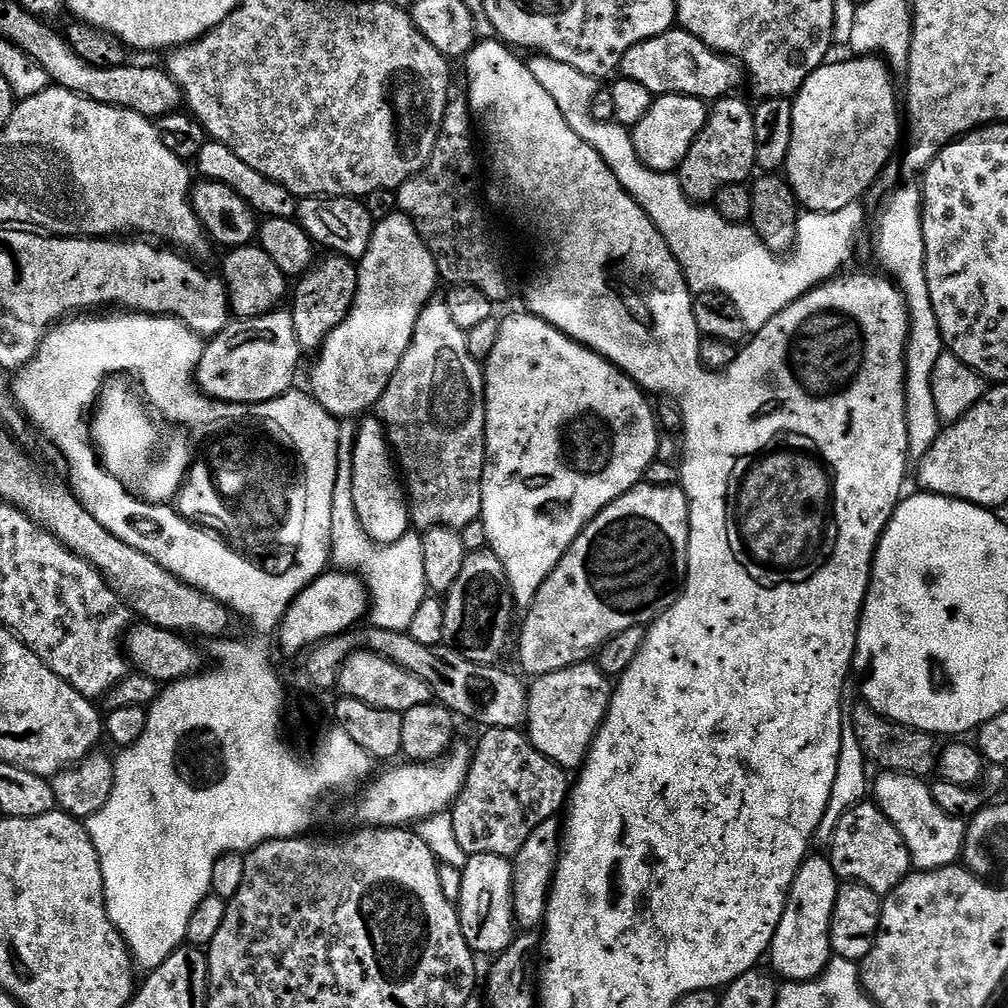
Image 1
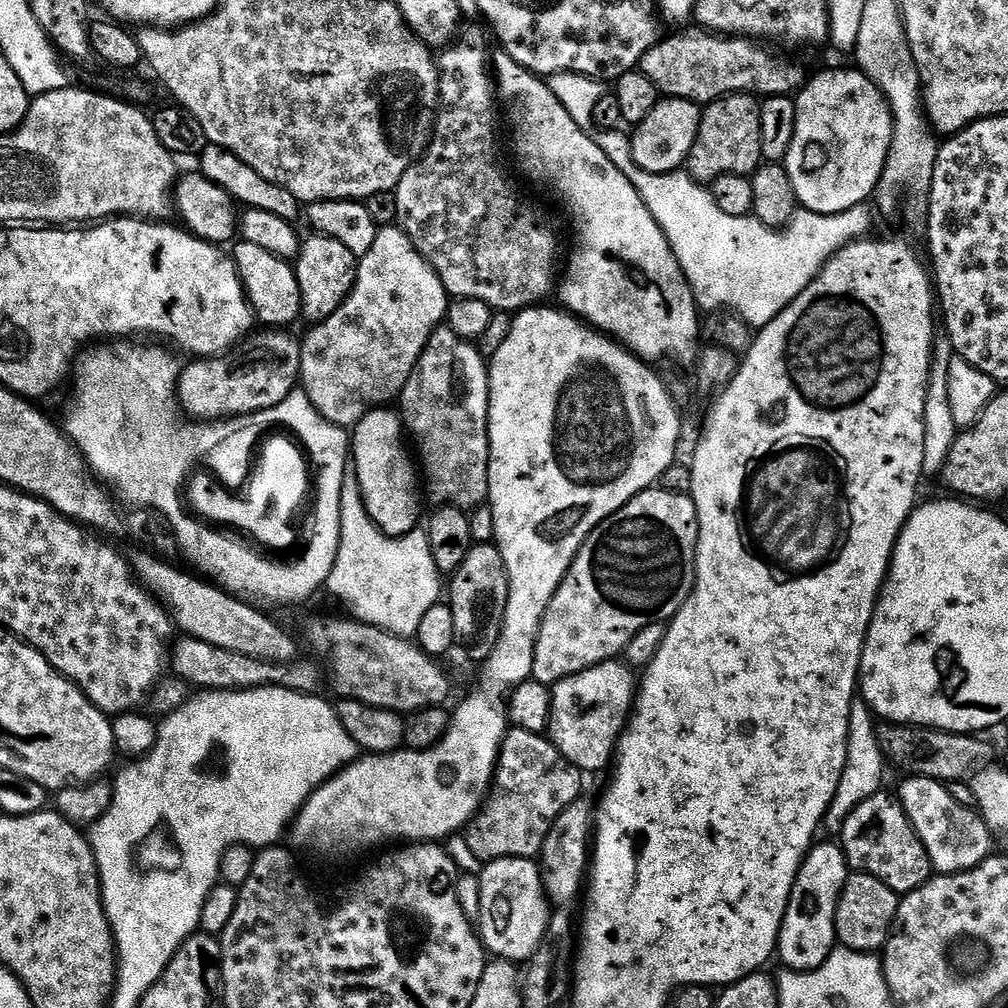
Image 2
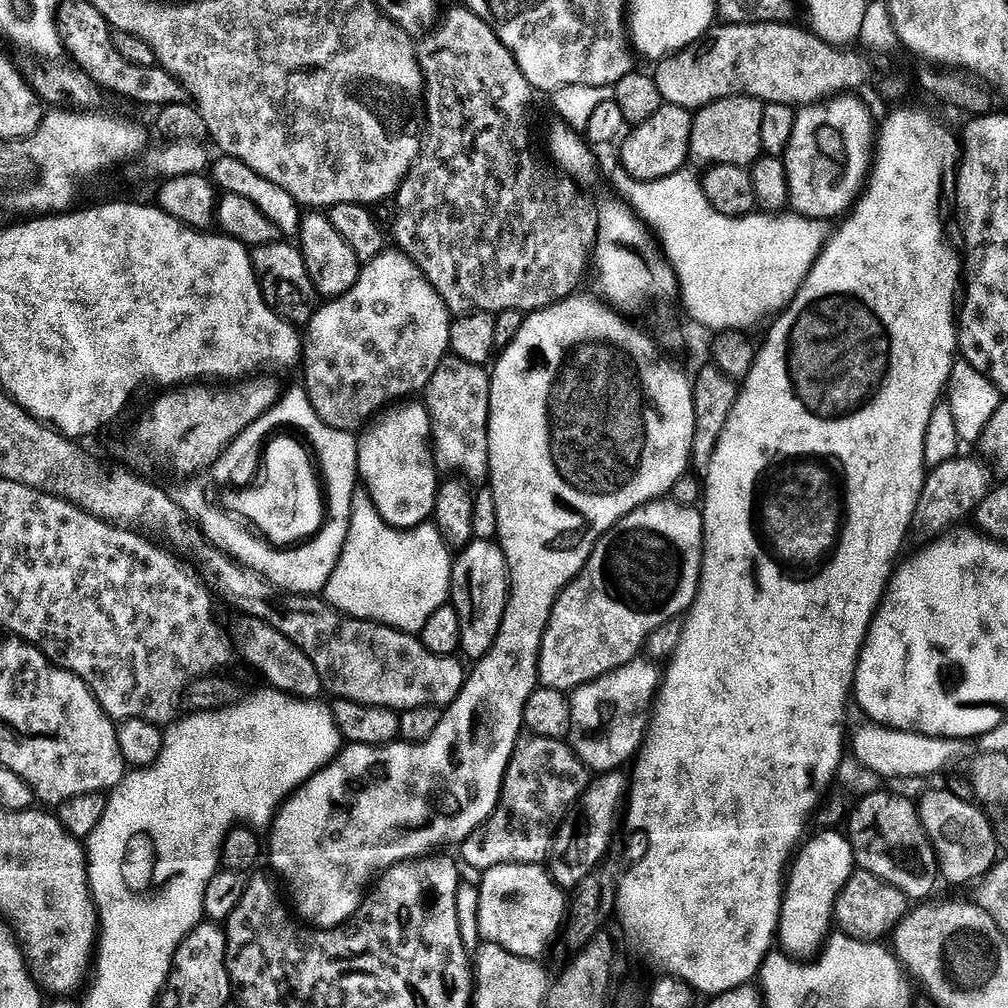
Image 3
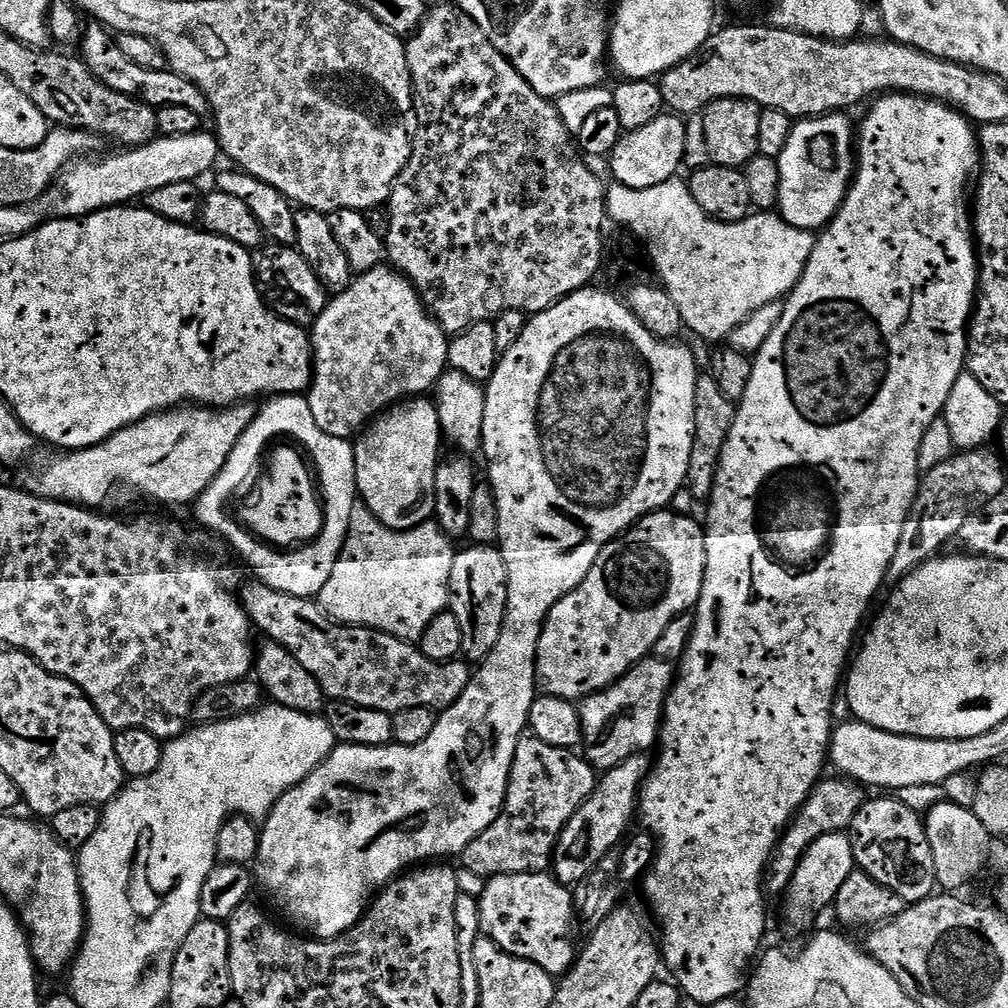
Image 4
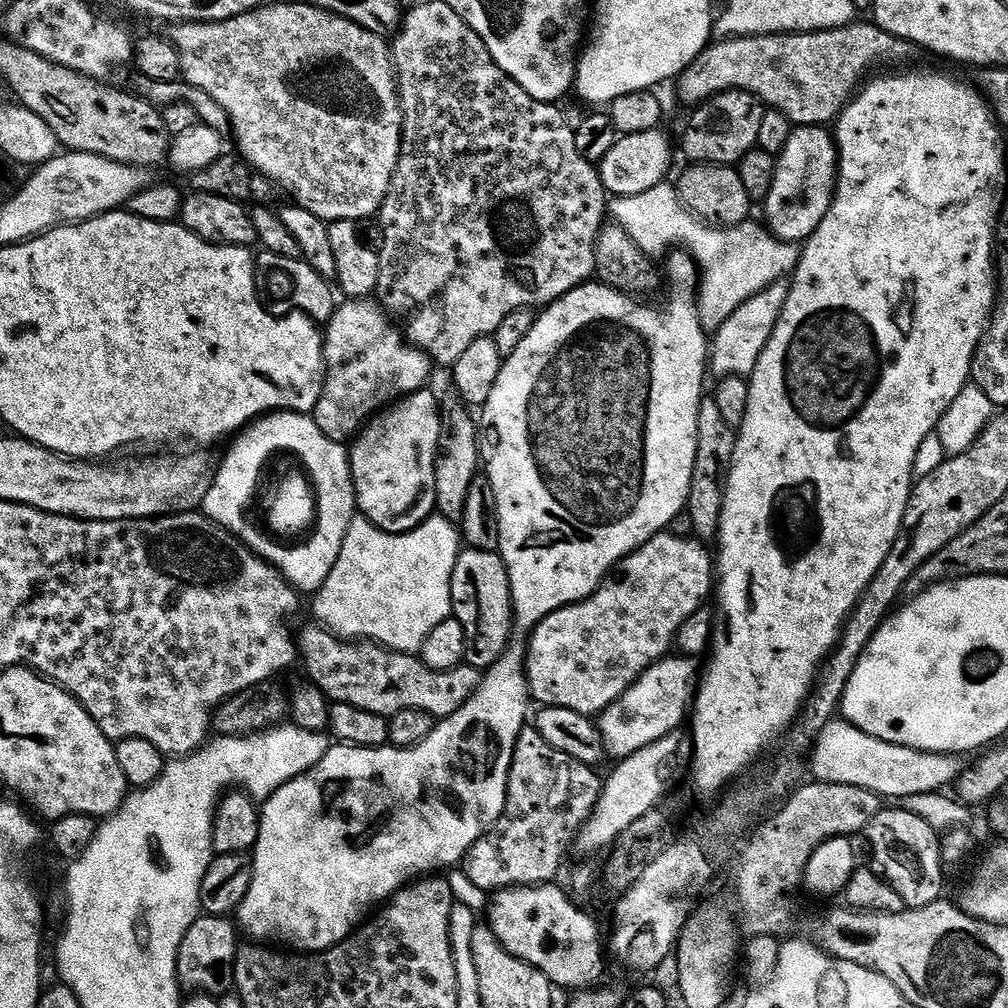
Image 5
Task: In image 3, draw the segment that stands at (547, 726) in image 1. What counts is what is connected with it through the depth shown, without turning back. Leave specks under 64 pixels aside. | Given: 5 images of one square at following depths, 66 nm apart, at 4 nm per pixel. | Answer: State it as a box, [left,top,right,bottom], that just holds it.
[570,658,662,774]

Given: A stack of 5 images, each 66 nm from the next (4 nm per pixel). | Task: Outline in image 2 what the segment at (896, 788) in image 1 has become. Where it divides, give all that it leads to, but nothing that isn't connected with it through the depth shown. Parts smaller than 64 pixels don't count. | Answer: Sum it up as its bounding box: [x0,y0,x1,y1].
[898,775,994,873]

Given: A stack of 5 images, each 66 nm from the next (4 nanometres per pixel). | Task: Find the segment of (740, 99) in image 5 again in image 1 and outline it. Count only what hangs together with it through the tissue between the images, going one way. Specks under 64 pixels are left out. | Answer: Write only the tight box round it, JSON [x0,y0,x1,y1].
[680,94,757,202]

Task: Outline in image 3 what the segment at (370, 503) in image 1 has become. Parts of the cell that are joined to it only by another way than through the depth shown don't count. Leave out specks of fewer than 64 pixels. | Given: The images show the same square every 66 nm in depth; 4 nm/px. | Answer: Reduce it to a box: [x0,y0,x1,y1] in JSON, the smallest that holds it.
[358,402,438,528]

